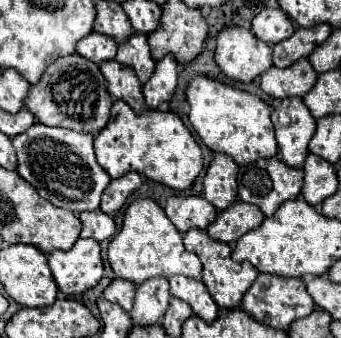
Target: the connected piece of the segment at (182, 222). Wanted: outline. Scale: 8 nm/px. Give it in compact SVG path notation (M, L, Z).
M171 195L167 199L165 213L181 233L189 231L191 227L207 229L209 221L217 217L217 209L205 197L199 195L189 195L189 197Z

